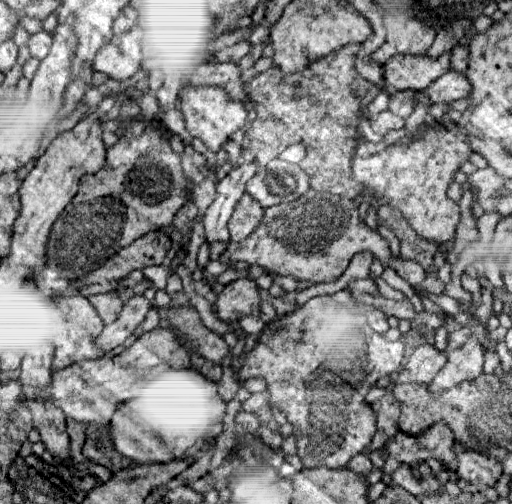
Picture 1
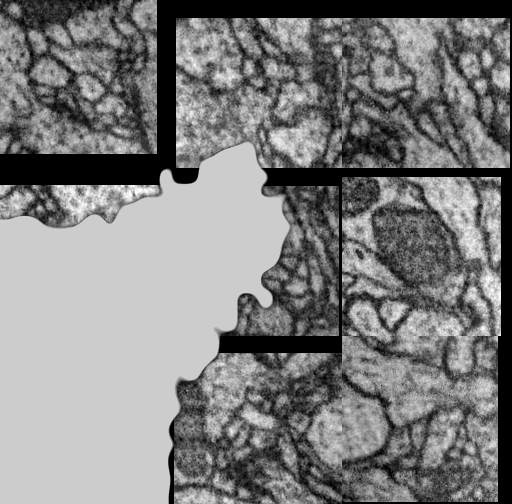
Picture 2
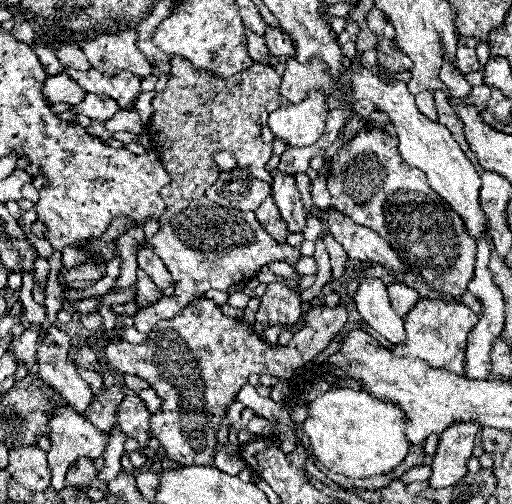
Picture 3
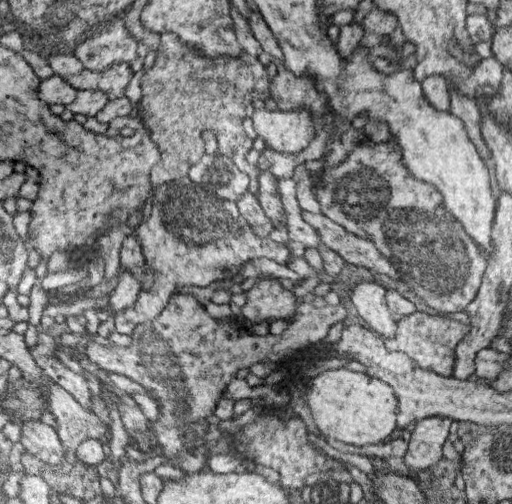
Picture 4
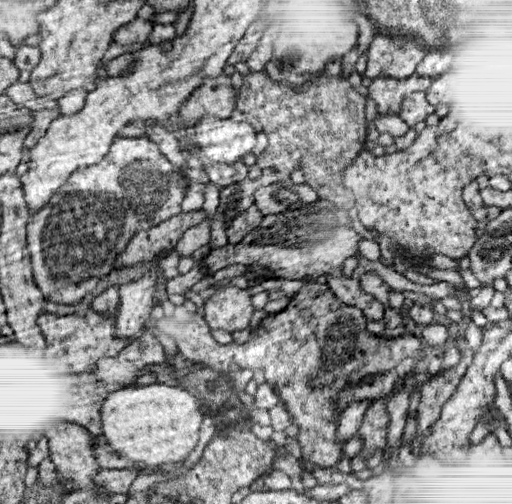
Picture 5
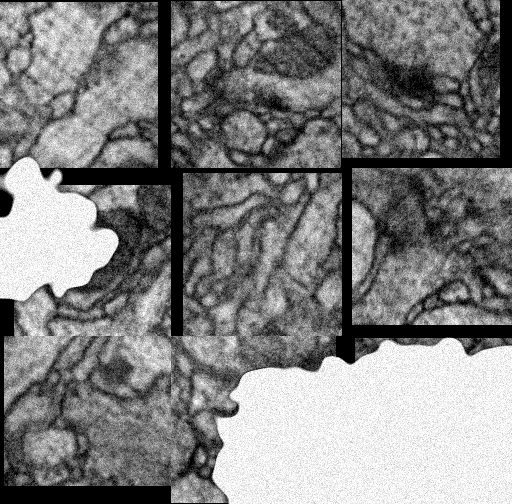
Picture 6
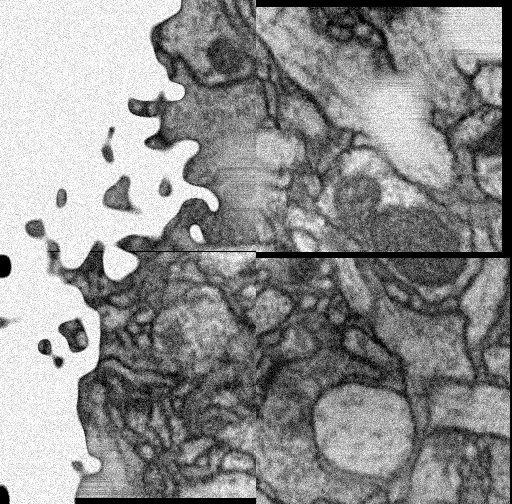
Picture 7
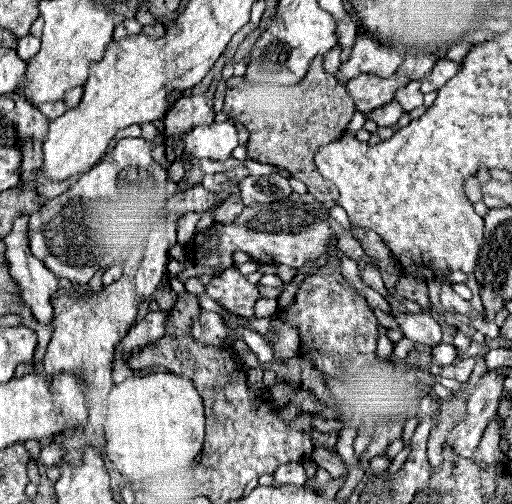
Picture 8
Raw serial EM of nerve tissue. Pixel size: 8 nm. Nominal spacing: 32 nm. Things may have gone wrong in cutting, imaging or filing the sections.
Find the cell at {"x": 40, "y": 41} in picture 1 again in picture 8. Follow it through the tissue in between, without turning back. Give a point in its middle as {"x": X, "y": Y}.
{"x": 26, "y": 47}

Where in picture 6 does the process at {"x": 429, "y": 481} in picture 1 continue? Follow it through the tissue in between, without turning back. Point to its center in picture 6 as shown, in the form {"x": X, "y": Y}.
{"x": 275, "y": 303}

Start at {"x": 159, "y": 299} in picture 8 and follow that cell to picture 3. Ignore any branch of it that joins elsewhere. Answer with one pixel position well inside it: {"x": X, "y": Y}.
{"x": 198, "y": 362}

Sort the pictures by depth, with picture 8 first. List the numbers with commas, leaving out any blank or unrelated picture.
8, 7, 6, 5, 4, 3, 2, 1

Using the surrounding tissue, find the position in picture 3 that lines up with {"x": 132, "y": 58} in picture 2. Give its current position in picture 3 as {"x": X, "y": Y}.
{"x": 152, "y": 80}

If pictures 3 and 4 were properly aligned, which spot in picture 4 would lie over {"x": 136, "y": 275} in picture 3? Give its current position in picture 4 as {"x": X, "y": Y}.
{"x": 117, "y": 272}

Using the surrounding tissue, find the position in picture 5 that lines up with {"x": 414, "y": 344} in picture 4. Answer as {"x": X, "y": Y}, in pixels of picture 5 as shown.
{"x": 89, "y": 346}

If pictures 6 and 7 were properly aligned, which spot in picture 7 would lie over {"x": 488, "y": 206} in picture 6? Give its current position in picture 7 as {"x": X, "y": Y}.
{"x": 219, "y": 380}

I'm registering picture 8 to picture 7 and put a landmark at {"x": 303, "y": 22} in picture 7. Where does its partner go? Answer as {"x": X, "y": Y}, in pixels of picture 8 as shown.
{"x": 190, "y": 26}

